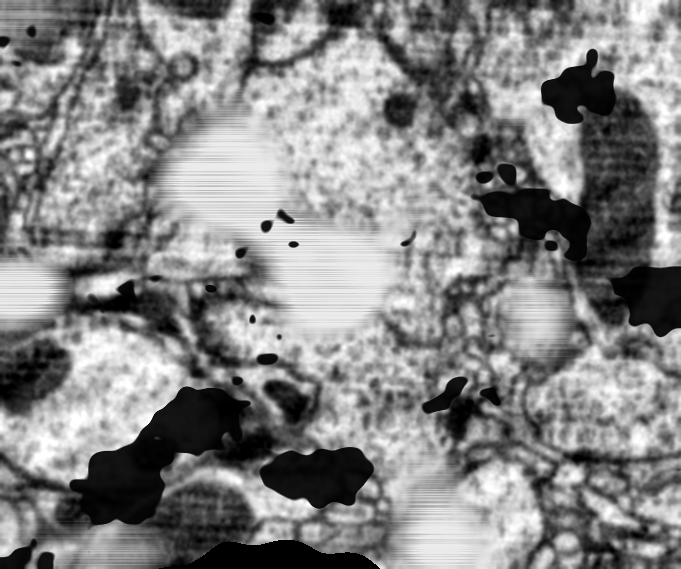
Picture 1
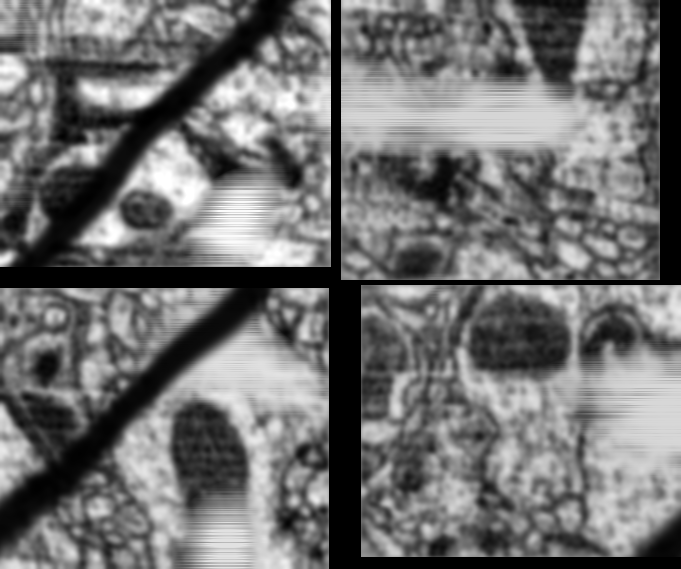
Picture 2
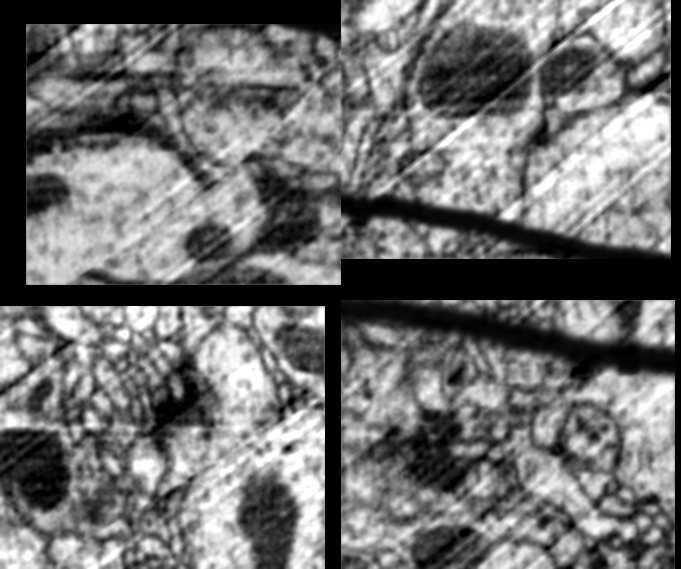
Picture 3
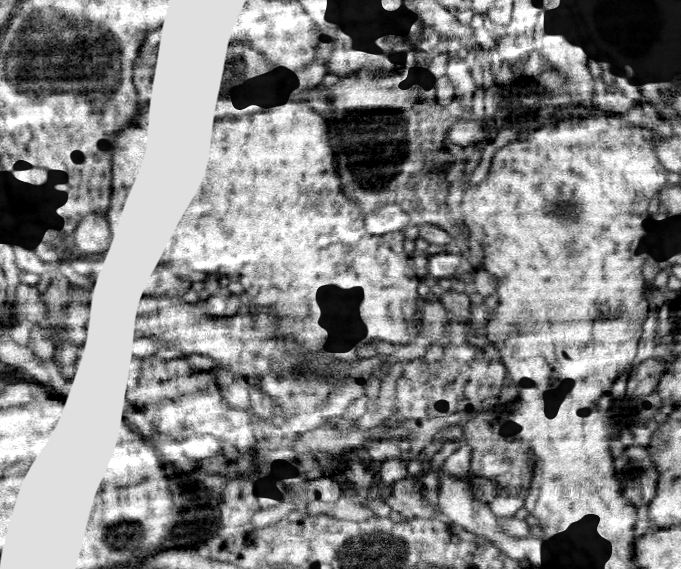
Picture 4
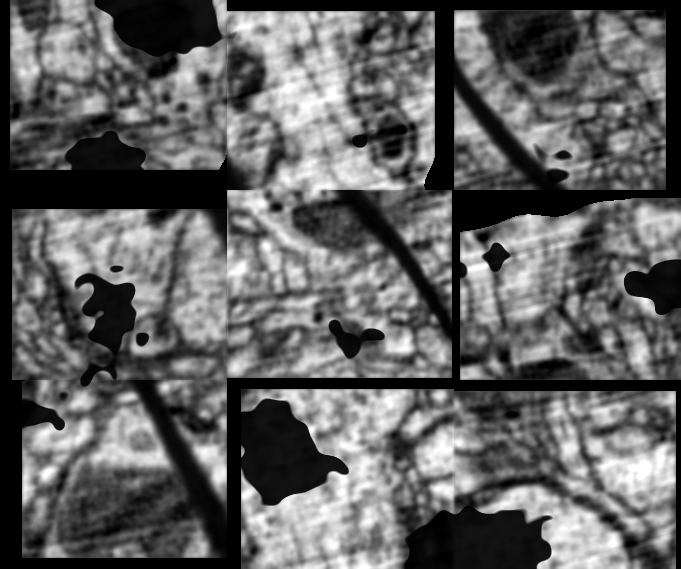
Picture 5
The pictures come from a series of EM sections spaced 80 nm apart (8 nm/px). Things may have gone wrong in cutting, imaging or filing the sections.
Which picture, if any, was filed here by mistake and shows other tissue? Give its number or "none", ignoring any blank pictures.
none

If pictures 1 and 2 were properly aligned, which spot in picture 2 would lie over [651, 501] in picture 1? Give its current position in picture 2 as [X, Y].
[651, 259]

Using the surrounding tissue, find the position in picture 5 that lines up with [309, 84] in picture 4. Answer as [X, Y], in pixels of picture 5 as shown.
[480, 342]

